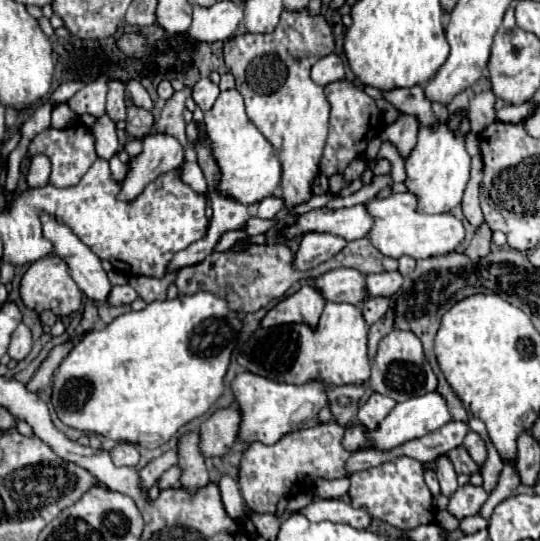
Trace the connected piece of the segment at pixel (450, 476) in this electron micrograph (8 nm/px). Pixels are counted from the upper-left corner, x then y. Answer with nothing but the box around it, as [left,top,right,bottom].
[435,456,457,496]

